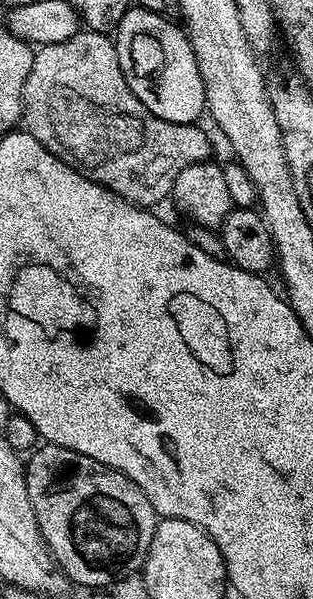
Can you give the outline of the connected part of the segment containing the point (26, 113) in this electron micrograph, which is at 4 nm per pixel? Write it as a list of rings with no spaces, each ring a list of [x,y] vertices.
[[[80,29],[75,35],[68,37],[68,41],[48,43],[39,46],[37,50],[35,50],[32,69],[28,69],[28,77],[24,81],[24,89],[22,90],[22,123],[27,133],[32,137],[36,137],[36,141],[40,141],[40,145],[44,145],[44,149],[48,153],[52,153],[57,159],[64,161],[73,171],[80,172],[86,179],[90,179],[94,183],[99,183],[101,187],[106,187],[112,193],[116,193],[118,198],[125,199],[128,203],[135,203],[137,207],[143,209],[157,208],[157,203],[160,202],[165,195],[167,198],[167,196],[173,192],[176,177],[180,177],[180,173],[184,169],[188,169],[188,165],[205,163],[211,158],[210,139],[201,131],[201,126],[199,126],[198,123],[173,123],[172,121],[164,121],[160,117],[156,117],[152,114],[152,112],[139,101],[136,97],[136,93],[132,93],[132,89],[120,69],[120,61],[116,57],[113,38],[111,38],[109,34],[101,31]]]

